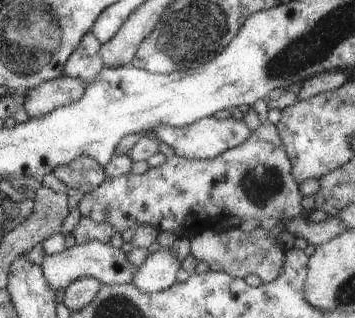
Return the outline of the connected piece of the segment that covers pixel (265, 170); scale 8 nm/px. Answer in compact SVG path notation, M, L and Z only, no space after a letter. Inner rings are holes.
M270 121L262 122L245 143L222 152L213 159L188 159L177 155L166 158L161 166L149 168L144 174L127 173L105 180L79 202L77 208L83 217L112 224L116 232L128 228L136 230L141 224L151 224L159 233L172 232L177 237L190 237L203 229L216 228L229 217L240 219L281 218L292 219L301 214L301 193L293 175L293 165L286 152L277 126Z

